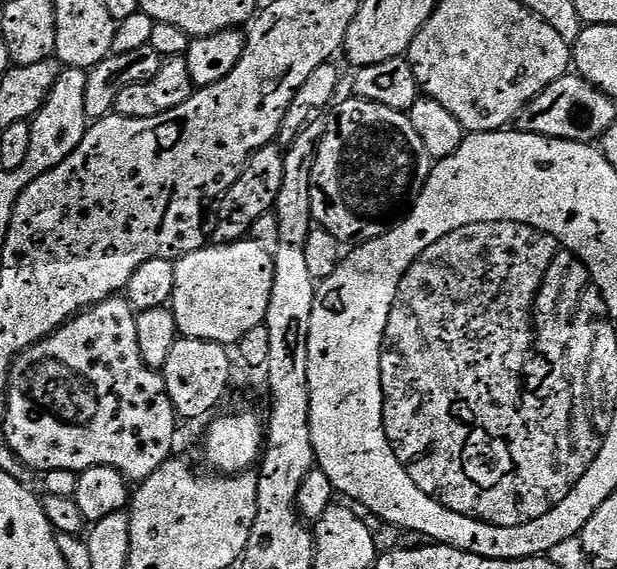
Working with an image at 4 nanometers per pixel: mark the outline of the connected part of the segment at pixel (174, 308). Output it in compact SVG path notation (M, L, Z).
M250 241L216 244L220 246L206 244L184 258L175 259L174 296L170 309L176 321L176 329L183 337L210 340L232 348L240 343L242 336L246 336L246 332L250 332L250 328L264 325L264 317L270 308L270 296L274 288L276 259L269 247L267 250L262 243Z

